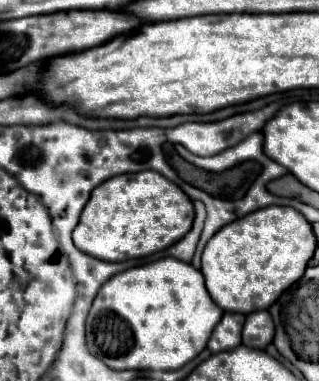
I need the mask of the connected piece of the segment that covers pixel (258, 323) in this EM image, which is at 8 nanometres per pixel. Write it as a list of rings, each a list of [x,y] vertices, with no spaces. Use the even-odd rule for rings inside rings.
[[[256,311],[246,317],[242,331],[242,345],[252,349],[266,349],[274,339],[274,323],[268,311]]]

